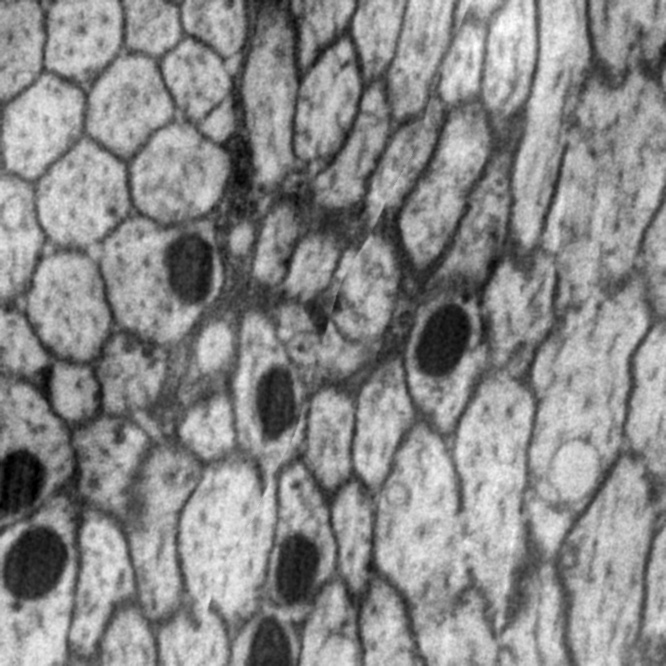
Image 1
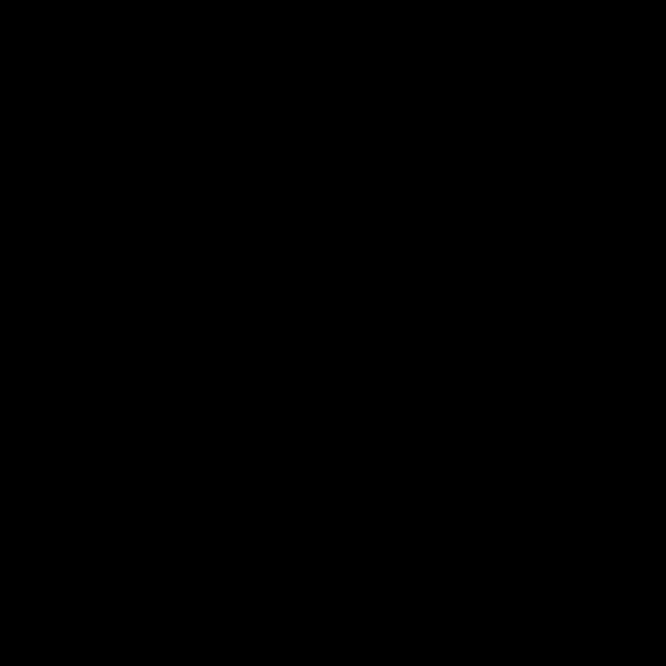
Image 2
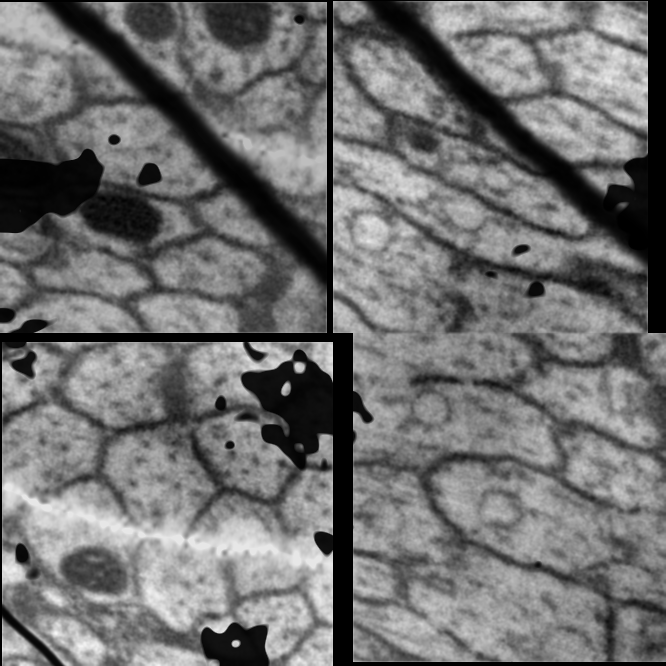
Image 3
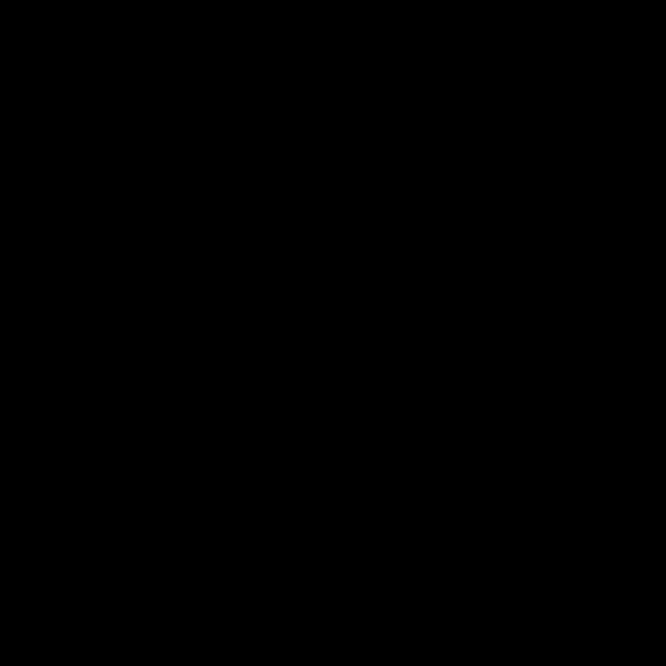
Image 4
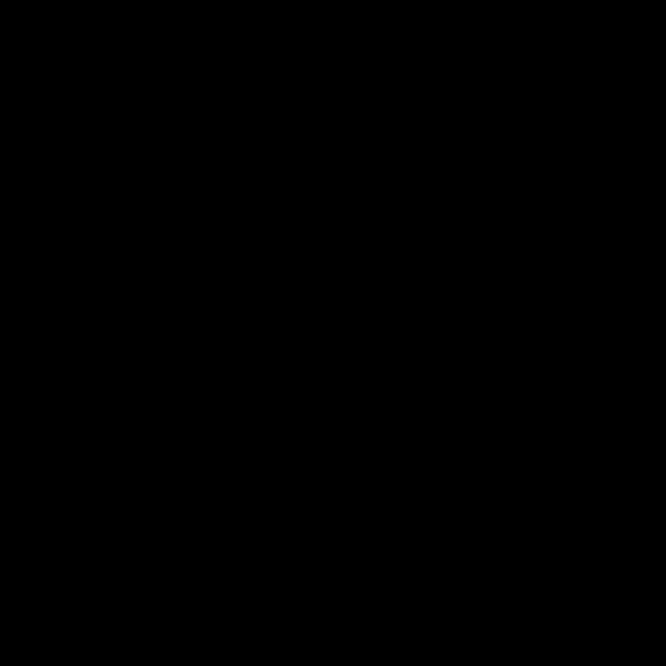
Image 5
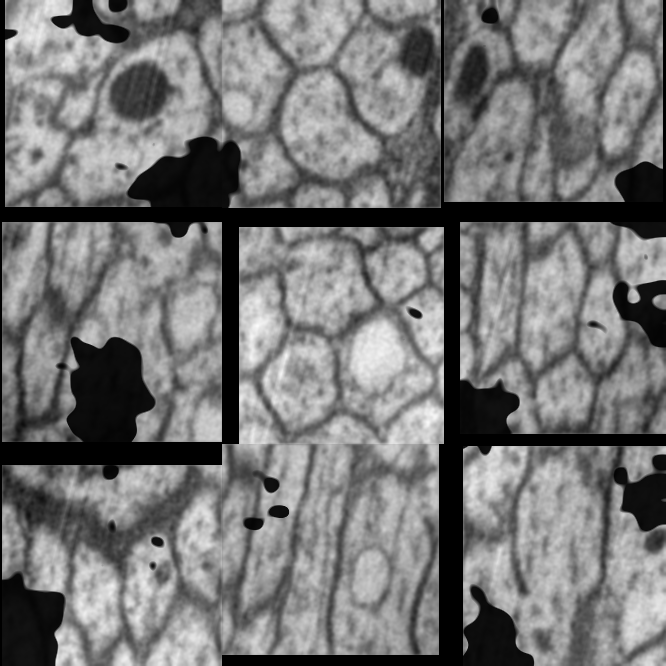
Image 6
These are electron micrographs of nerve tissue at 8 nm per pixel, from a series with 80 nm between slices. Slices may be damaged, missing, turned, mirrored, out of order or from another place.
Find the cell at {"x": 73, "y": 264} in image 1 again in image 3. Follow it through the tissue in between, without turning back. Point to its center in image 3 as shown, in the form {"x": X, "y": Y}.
{"x": 40, "y": 448}

